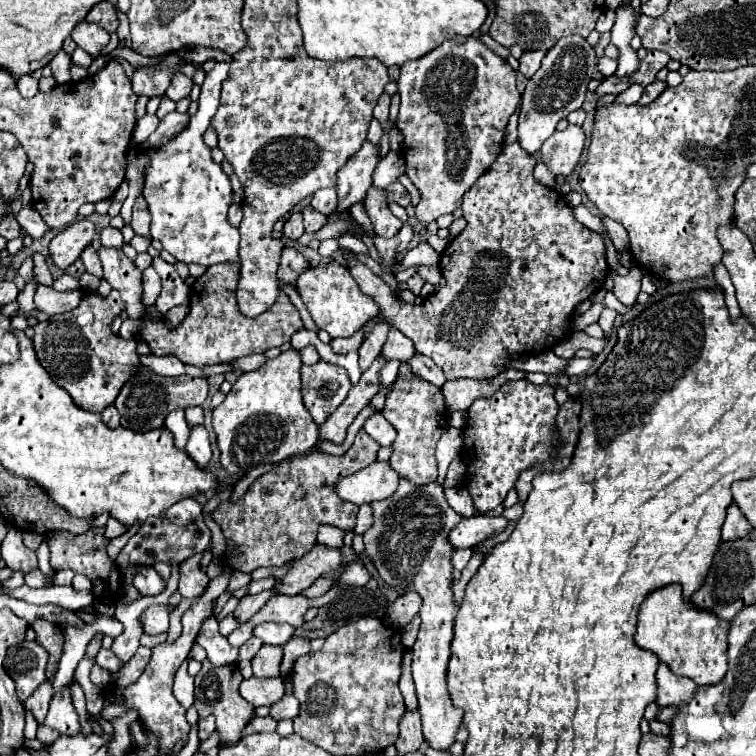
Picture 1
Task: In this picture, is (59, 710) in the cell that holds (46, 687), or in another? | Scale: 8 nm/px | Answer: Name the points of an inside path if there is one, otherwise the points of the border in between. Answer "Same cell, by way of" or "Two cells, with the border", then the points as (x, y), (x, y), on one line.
Two cells, with the border (43, 724), (49, 709), (49, 704), (51, 704), (52, 697), (55, 694)

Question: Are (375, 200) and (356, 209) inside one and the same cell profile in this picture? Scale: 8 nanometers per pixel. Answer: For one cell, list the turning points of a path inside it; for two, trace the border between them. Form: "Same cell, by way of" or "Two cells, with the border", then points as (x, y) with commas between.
Two cells, with the border (363, 202), (364, 209), (366, 209), (366, 213), (368, 213), (370, 221), (372, 221), (372, 227), (374, 227), (374, 233), (376, 234)

